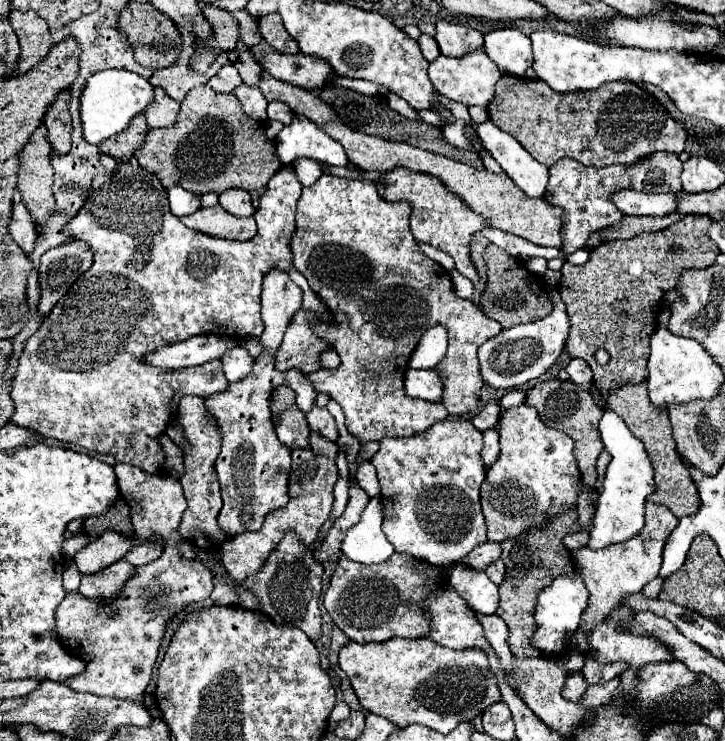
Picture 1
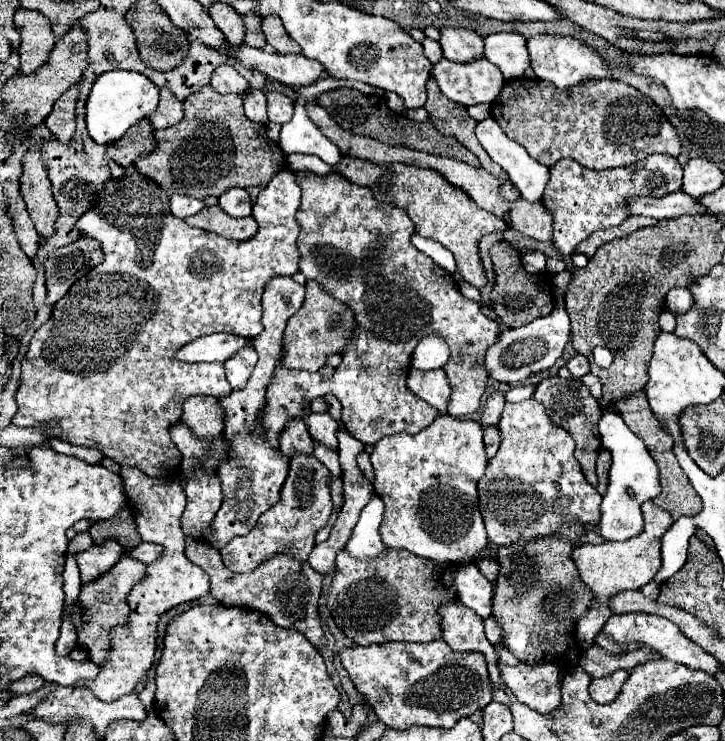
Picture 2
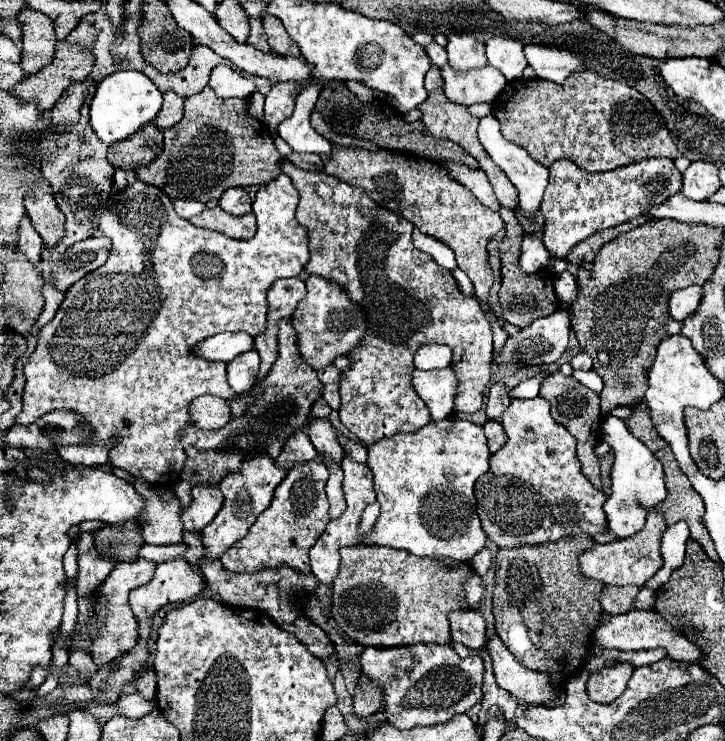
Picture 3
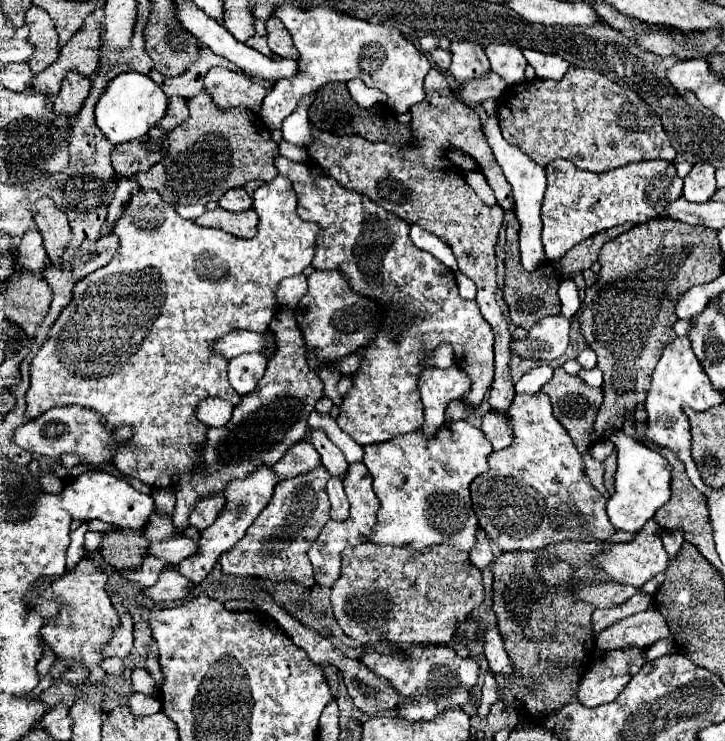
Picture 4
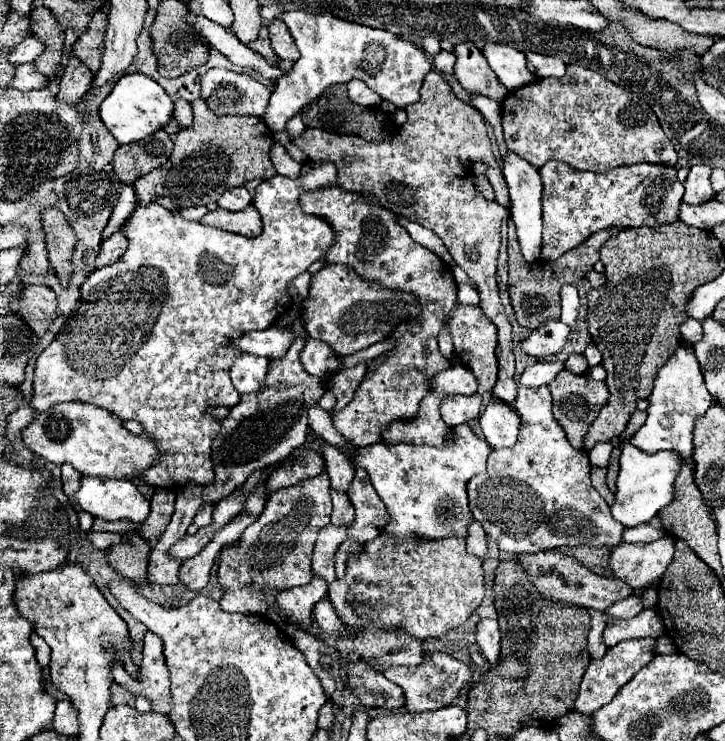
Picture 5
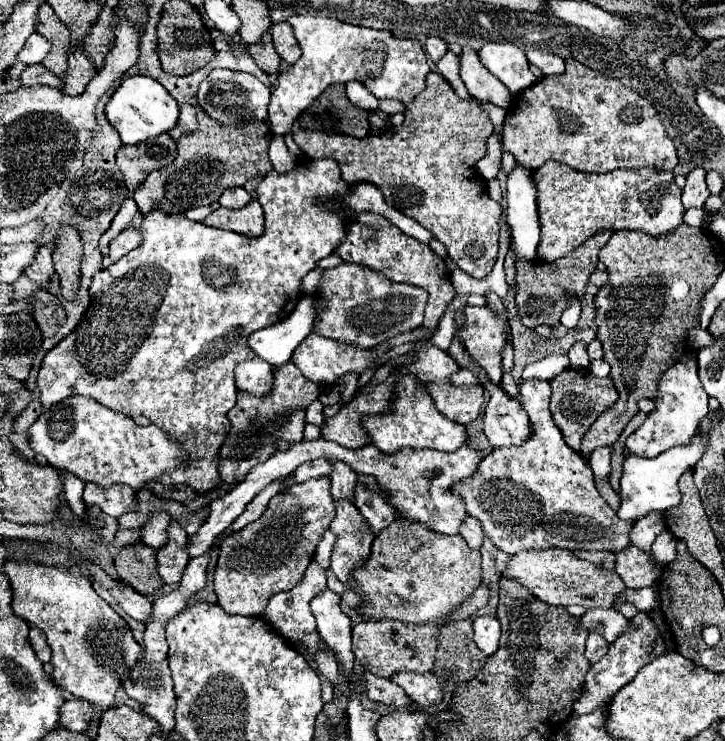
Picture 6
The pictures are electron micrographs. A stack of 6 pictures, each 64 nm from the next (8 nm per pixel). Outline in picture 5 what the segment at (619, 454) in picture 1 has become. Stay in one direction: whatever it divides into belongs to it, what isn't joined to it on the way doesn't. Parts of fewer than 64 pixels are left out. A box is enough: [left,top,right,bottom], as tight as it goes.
[610,440,682,528]

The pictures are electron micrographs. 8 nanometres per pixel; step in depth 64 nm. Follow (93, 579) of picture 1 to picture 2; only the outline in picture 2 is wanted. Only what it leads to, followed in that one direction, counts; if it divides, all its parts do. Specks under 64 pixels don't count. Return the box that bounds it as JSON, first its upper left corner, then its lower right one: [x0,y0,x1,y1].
[80,556,144,664]

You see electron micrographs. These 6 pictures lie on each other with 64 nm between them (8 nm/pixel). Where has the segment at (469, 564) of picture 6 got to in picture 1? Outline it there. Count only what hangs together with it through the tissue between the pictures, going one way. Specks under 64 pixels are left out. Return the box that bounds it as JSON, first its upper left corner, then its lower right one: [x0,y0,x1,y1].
[324,554,436,642]

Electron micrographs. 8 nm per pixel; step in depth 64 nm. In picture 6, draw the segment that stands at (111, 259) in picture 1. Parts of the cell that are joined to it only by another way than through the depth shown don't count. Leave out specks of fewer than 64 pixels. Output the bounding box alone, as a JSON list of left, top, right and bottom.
[36,158,434,492]

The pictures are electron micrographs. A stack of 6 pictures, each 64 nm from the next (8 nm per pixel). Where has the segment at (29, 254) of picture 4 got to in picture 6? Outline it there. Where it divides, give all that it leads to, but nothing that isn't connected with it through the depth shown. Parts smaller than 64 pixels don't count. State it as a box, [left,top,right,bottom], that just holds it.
[24,246,54,284]

